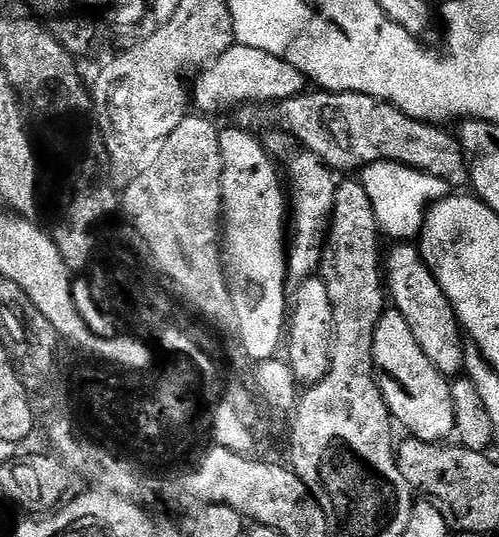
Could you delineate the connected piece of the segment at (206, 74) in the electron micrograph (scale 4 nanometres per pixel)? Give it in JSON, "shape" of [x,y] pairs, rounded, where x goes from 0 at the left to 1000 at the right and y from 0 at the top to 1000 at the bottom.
{"shape":[[[469,80],[459,88],[439,110],[427,114],[415,128],[405,128],[389,147],[383,164],[383,186],[389,203],[405,214],[431,216],[435,209],[451,209],[471,197],[495,197],[499,190],[561,190],[579,186],[585,181],[605,177],[615,164],[615,151],[603,132],[583,123],[571,110],[555,108],[547,101],[537,101],[531,93],[517,93],[511,88],[487,86]]]}

